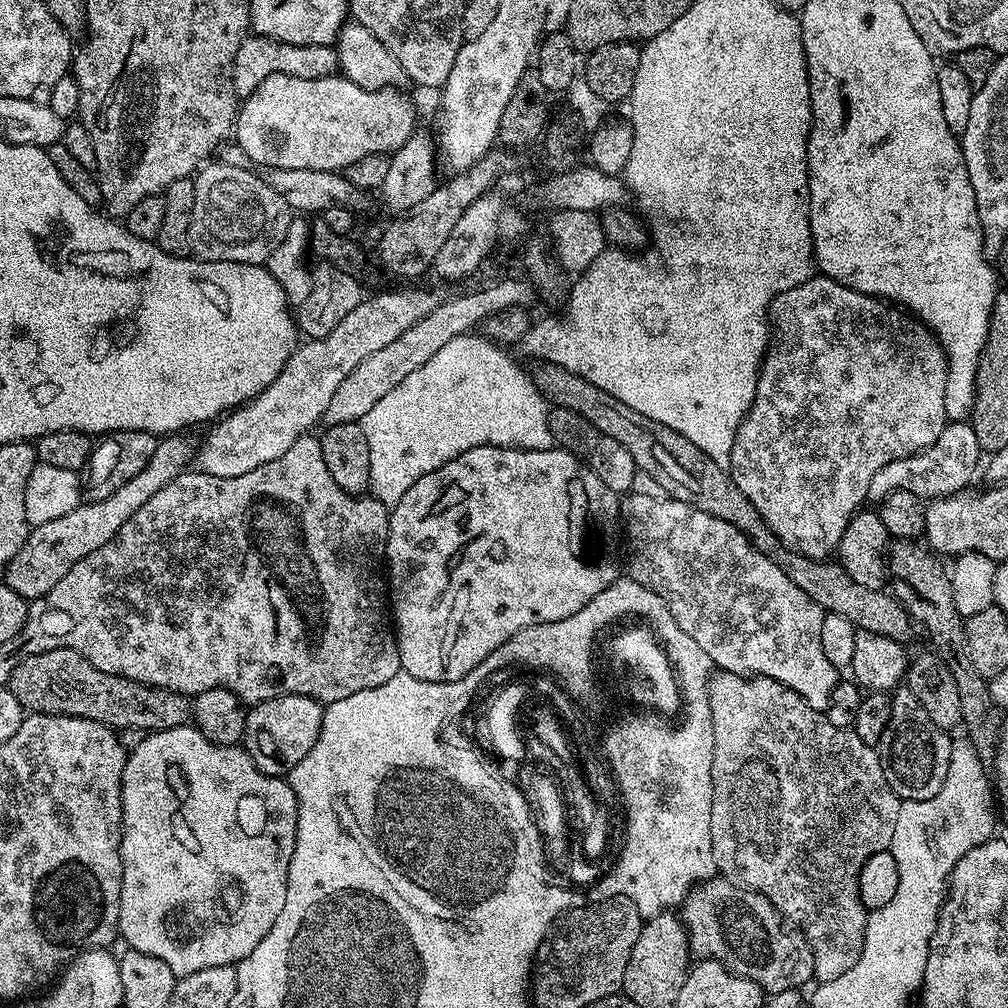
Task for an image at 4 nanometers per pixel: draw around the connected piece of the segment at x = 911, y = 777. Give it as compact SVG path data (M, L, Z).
M906 686L897 687L891 693L891 698L886 730L878 745L886 782L901 801L933 798L942 789L942 782L946 779L953 737L945 729L934 726L930 718L926 718L926 710L922 710Z

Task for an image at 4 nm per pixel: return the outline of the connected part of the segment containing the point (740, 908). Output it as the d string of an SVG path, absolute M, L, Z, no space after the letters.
M709 878L689 892L679 905L678 915L688 931L688 950L693 957L700 960L717 960L734 974L750 978L755 984L759 984L765 993L771 994L791 988L803 989L803 984L811 976L813 979L817 975L812 947L808 945L804 935L796 925L784 919L784 915L760 892L754 892L727 878Z

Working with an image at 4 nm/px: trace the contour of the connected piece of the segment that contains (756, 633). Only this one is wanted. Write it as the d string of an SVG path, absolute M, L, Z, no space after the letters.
M637 492L625 495L620 500L620 520L622 521L622 532L624 528L624 540L628 543L627 575L634 582L638 582L659 594L662 602L666 602L670 614L674 614L674 622L678 626L682 626L682 630L686 630L686 634L690 634L690 638L694 638L694 642L698 642L698 646L702 646L702 650L706 650L706 654L712 659L712 663L717 669L736 672L739 676L765 676L797 692L814 710L824 712L827 709L830 694L838 683L838 670L829 662L826 654L822 654L820 635L826 613L805 592L798 590L798 586L794 586L794 582L790 582L790 578L777 566L775 560L764 555L763 552L759 552L752 545L746 533L730 526L730 522L722 522L722 518L714 518L714 514L706 514L681 500L661 498L656 494L647 496Z

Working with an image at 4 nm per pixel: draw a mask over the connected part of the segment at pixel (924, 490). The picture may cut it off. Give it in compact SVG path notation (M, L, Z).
M949 422L926 450L898 458L894 462L886 462L886 466L882 466L882 470L870 478L868 500L879 502L898 490L913 492L921 498L953 496L955 492L965 491L971 485L968 483L980 464L980 456L982 457L982 449L971 423Z

